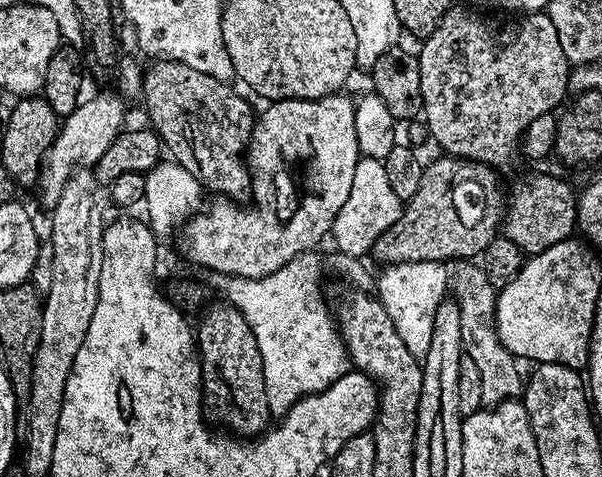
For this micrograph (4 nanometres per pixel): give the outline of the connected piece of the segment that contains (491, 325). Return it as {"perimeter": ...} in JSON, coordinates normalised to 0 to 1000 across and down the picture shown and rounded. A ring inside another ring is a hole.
{"perimeter":[[[776,545],[762,558],[746,583],[746,600],[752,610],[752,629],[766,654],[766,713],[769,740],[799,780],[799,830],[811,853],[829,849],[832,843],[855,839],[869,824],[872,784],[862,778],[864,761],[855,744],[832,721],[829,698],[822,686],[822,629],[826,602],[812,587],[801,556]]]}

